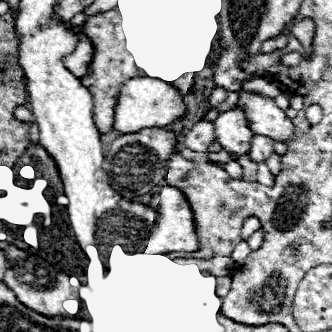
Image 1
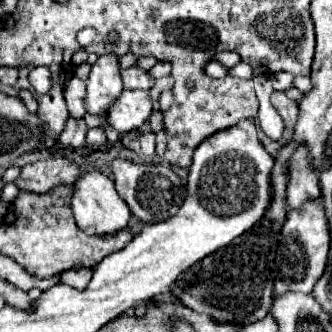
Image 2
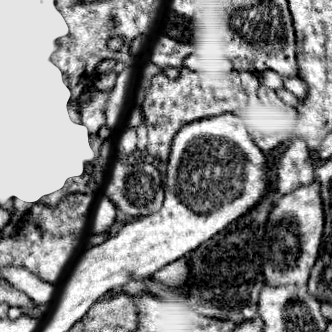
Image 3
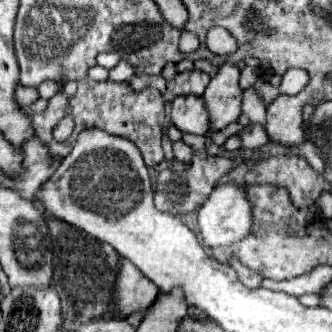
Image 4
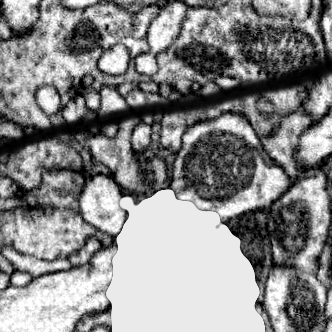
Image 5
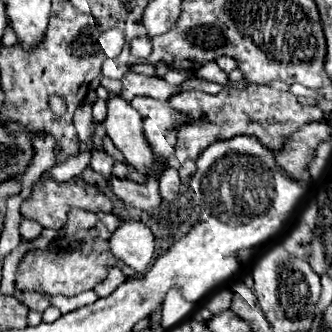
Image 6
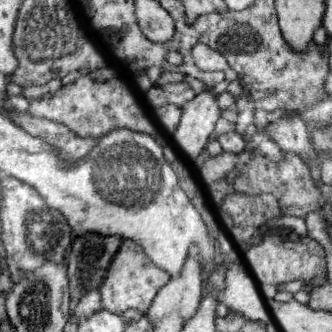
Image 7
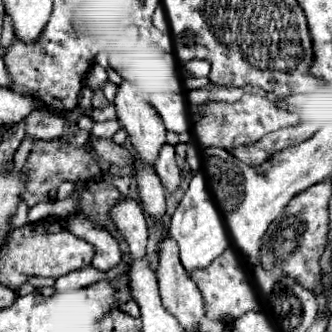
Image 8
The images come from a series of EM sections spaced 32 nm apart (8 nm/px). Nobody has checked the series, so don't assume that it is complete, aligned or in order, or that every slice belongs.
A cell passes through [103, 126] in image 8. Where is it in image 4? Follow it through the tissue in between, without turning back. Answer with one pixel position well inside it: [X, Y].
[253, 135]

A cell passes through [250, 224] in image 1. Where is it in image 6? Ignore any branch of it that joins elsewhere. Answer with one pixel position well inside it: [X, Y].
[213, 73]

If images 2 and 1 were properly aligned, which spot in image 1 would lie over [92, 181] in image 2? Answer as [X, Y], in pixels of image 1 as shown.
[167, 106]

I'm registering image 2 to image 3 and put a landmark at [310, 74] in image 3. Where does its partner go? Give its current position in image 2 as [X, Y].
[323, 75]

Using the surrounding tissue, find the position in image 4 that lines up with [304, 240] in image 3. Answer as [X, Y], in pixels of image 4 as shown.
[10, 249]

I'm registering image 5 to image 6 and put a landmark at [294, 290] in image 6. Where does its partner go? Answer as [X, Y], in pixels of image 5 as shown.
[303, 301]

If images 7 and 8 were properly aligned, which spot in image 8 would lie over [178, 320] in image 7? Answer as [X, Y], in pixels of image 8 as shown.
[180, 317]

